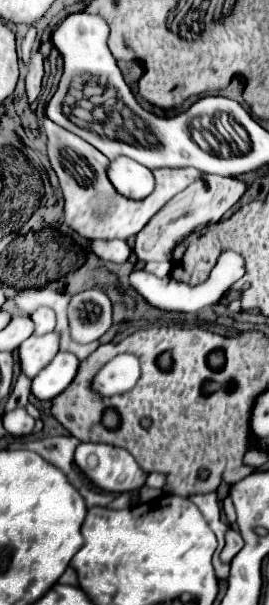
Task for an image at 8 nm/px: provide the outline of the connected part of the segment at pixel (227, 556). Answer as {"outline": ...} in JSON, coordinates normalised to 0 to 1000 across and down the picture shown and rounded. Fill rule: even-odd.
{"outline":[[[851,874],[851,881],[836,884],[836,904],[822,911],[822,927],[829,931],[859,931],[866,917],[896,911],[896,884],[874,881],[866,874]]]}

